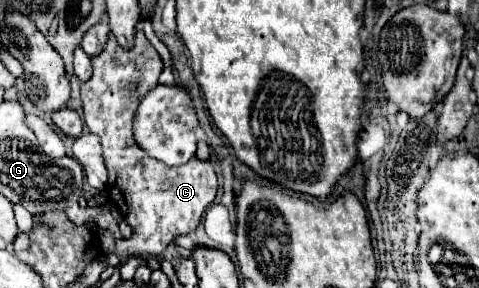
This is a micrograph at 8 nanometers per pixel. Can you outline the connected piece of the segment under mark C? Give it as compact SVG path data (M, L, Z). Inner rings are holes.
M143 31L135 33L135 45L131 49L117 45L115 35L111 33L103 53L93 57L91 79L81 85L85 125L101 139L103 147L103 161L109 173L107 193L133 229L131 239L117 241L115 251L103 255L103 265L117 265L125 257L143 253L159 257L177 235L193 233L197 229L203 211L211 205L217 193L217 175L211 161L191 157L187 165L171 169L163 165L163 161L147 157L131 137L135 105L139 105L139 97L143 97L147 89L153 89L159 83L161 71L163 61Z

